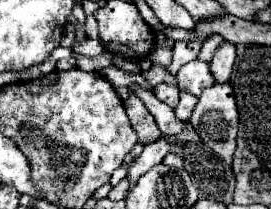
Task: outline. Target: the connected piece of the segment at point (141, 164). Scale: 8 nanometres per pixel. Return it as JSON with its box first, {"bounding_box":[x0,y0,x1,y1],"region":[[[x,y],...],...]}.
{"bounding_box":[127,138,169,188],"region":[[[159,138],[157,142],[151,142],[143,148],[143,152],[139,154],[139,158],[135,158],[135,162],[129,166],[127,170],[127,180],[129,180],[129,188],[135,186],[135,182],[155,164],[159,164],[165,154],[169,152],[169,142],[165,138]]]}

